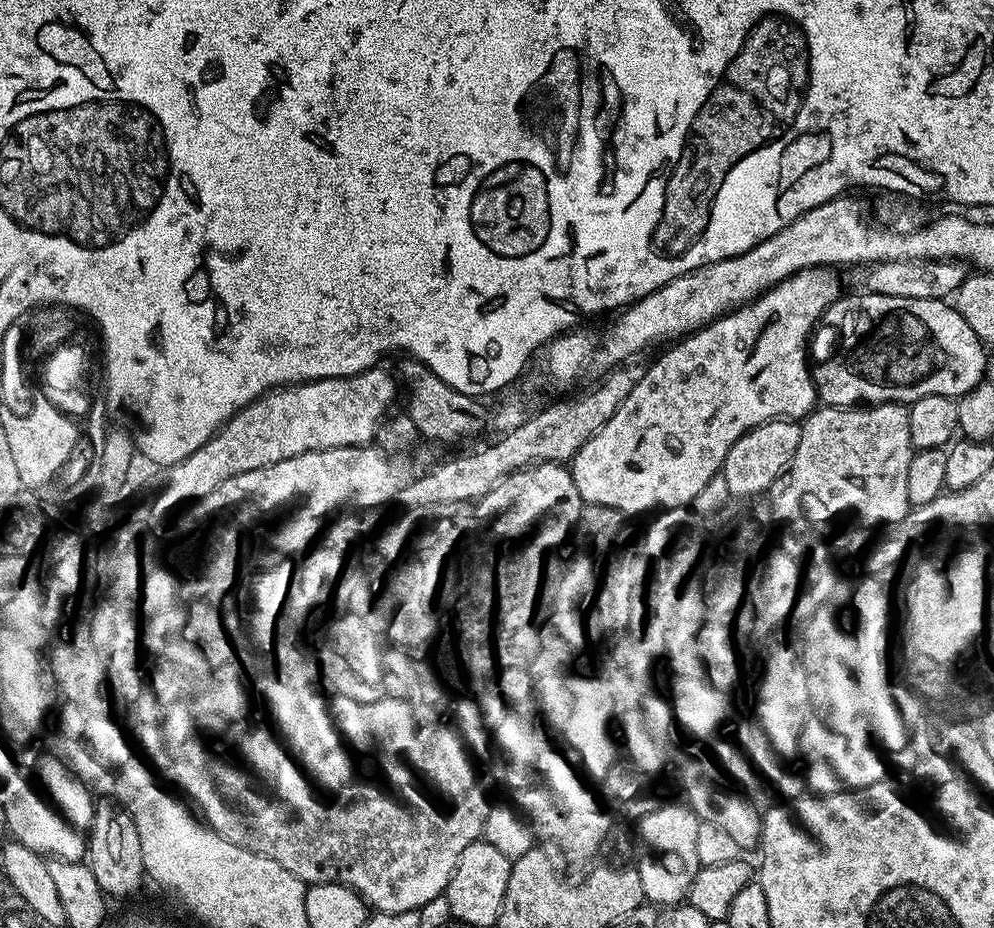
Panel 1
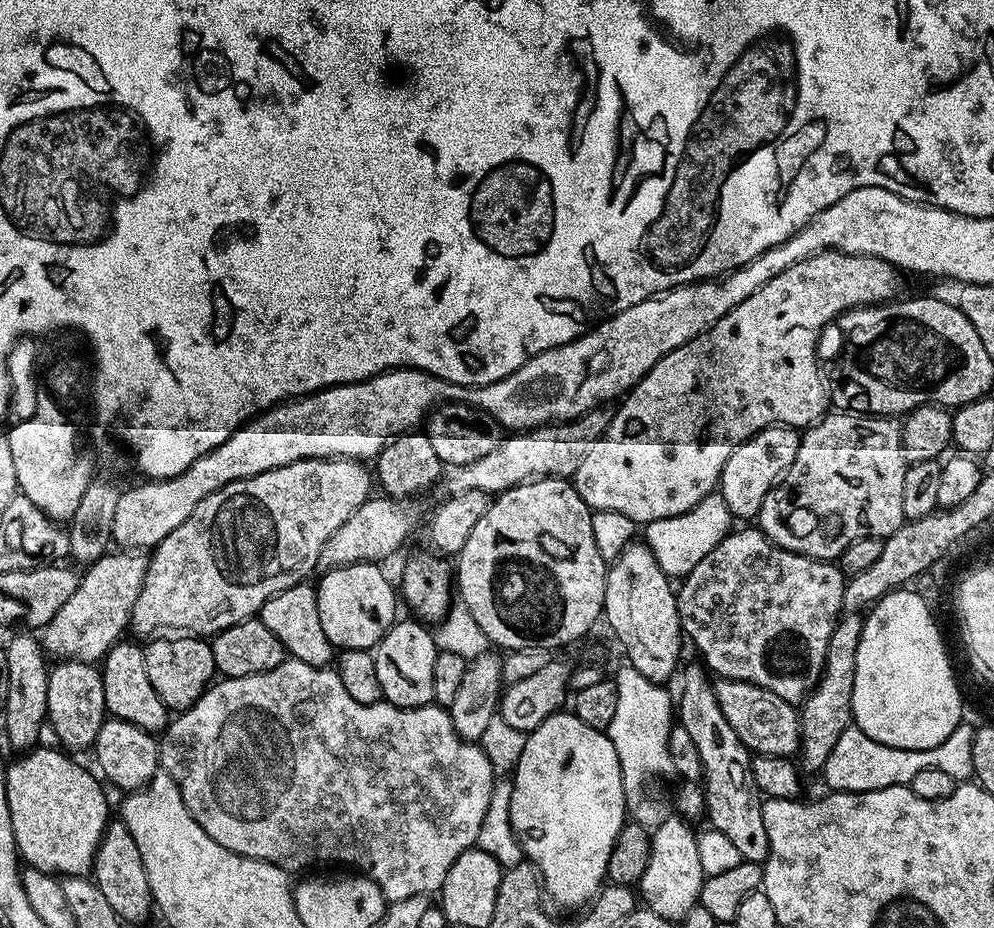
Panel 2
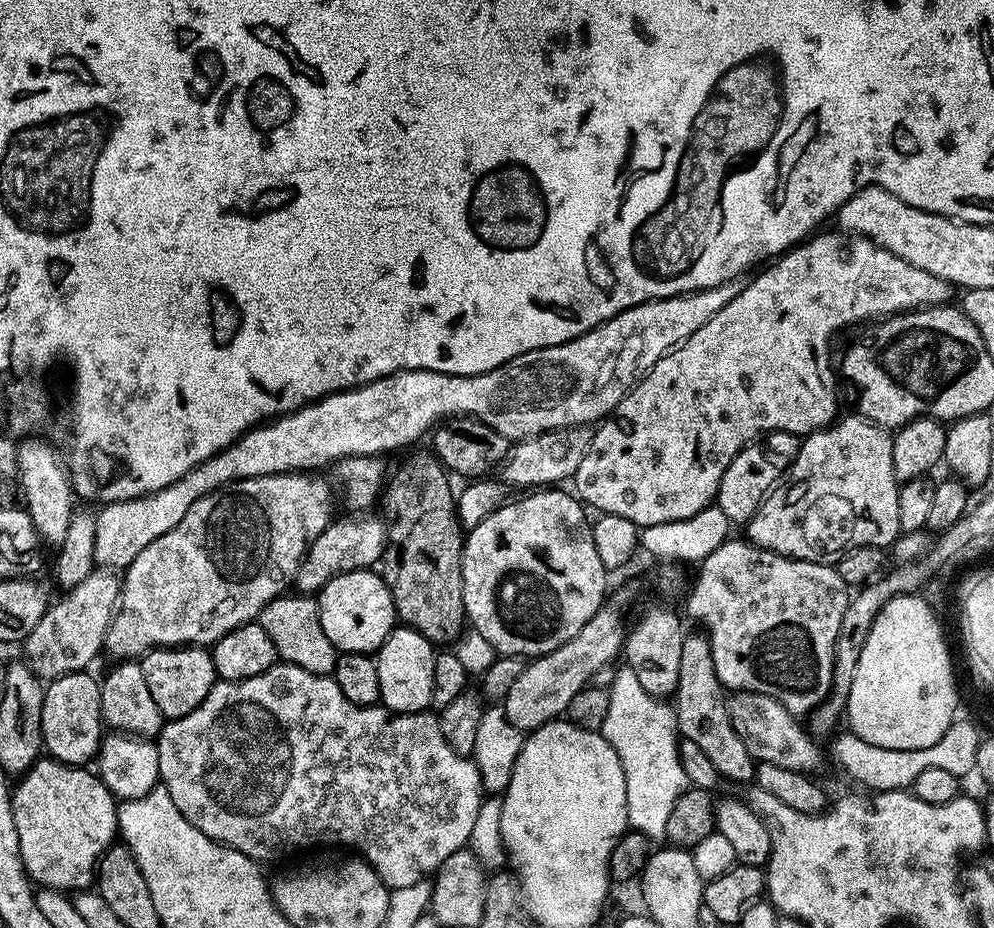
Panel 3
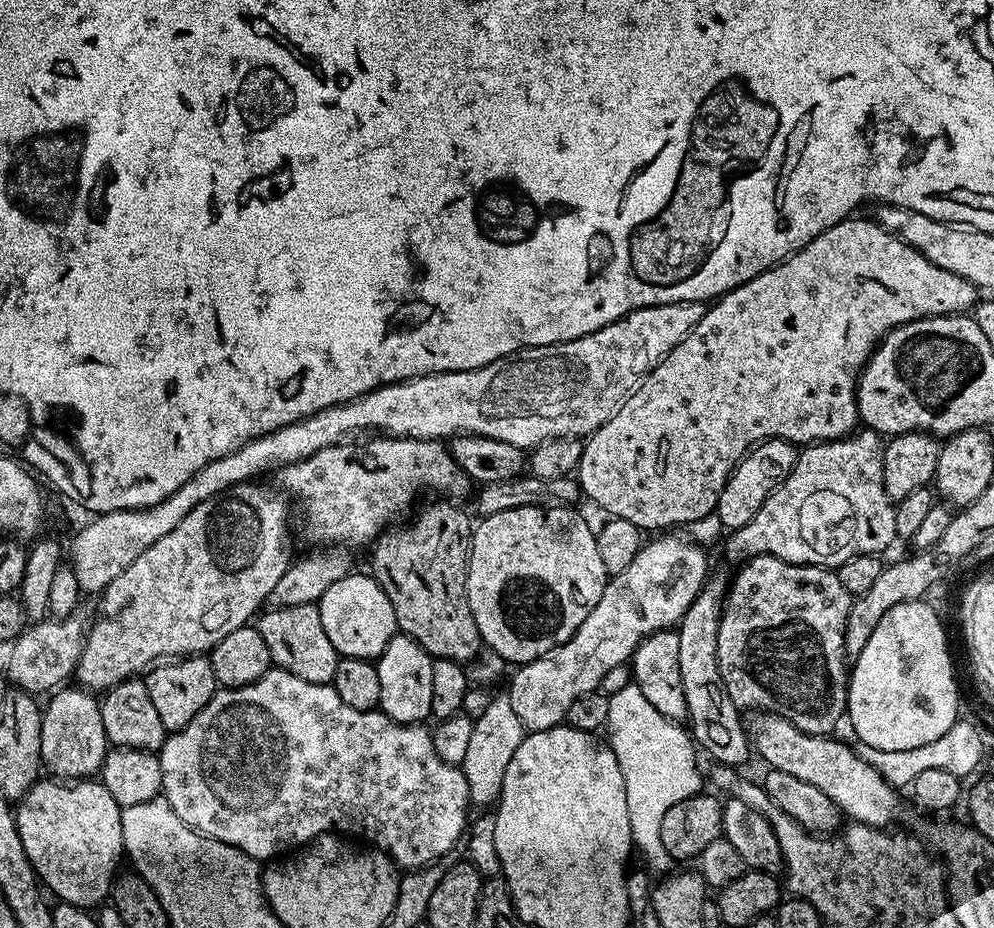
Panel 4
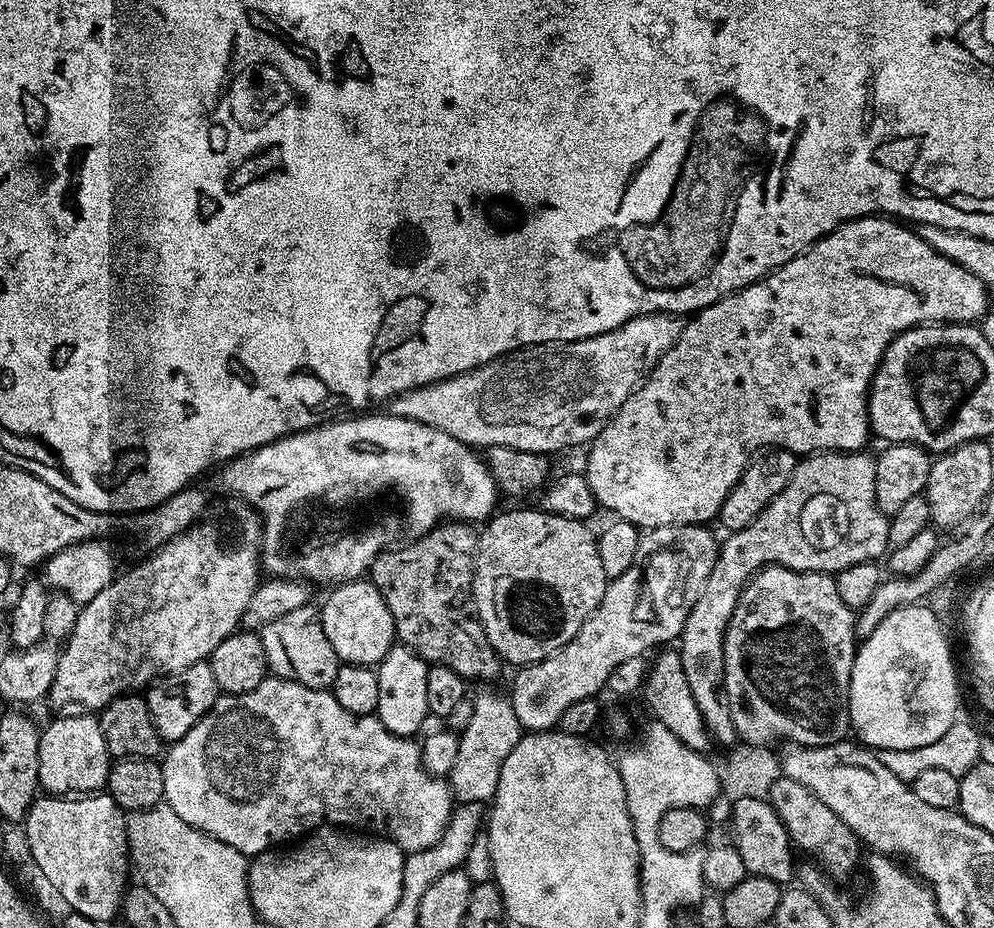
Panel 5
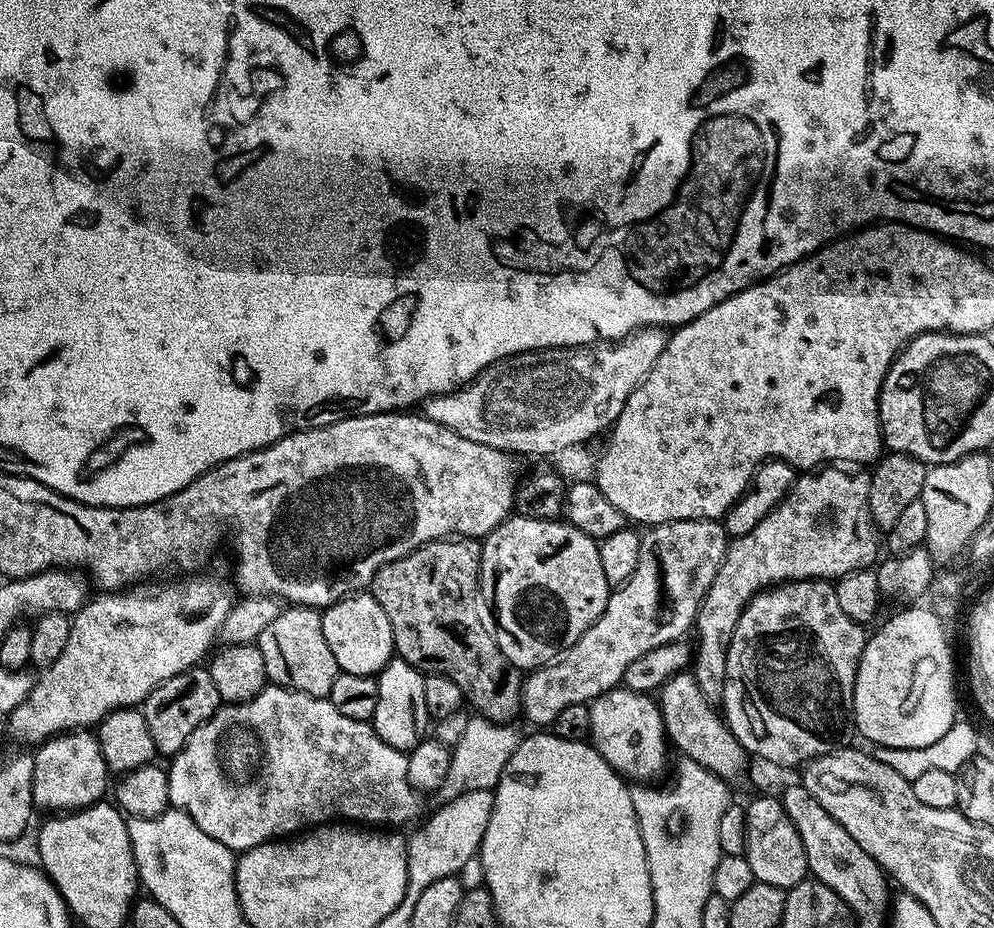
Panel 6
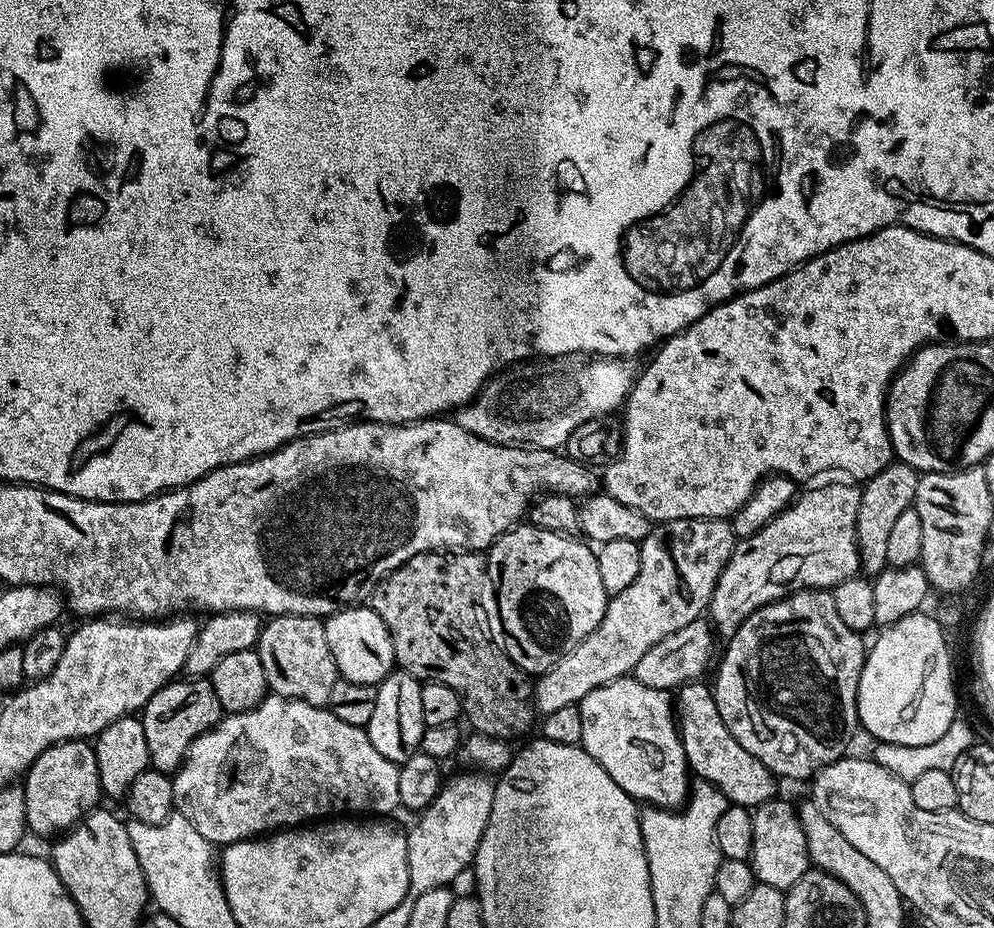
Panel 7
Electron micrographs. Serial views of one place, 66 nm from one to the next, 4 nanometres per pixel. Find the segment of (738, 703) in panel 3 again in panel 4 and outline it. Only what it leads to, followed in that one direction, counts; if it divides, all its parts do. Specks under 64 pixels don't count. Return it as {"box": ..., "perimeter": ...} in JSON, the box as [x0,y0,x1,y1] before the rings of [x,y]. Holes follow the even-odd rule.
{"box":[746,710,904,829],"perimeter":[[[752,710],[747,713],[746,716],[746,731],[748,734],[748,742],[749,745],[754,749],[755,755],[756,752],[761,756],[762,759],[765,760],[765,765],[768,768],[777,768],[778,770],[786,770],[786,774],[794,774],[797,778],[803,778],[806,782],[810,782],[814,786],[818,786],[818,790],[822,790],[822,794],[826,794],[829,798],[834,798],[834,802],[840,808],[841,813],[845,817],[848,817],[851,821],[854,821],[857,824],[868,824],[871,828],[882,828],[887,829],[889,827],[888,824],[891,820],[896,820],[900,815],[904,812],[904,804],[900,801],[901,793],[897,791],[897,789],[893,788],[891,784],[886,783],[886,781],[882,778],[882,774],[876,769],[874,766],[870,766],[870,762],[866,762],[864,759],[860,757],[859,751],[854,747],[851,748],[848,744],[843,744],[840,740],[832,740],[836,738],[829,738],[828,736],[811,736],[810,734],[806,734],[802,730],[798,730],[798,726],[794,726],[790,721],[786,718],[782,718],[781,716],[776,716],[773,712],[762,712],[759,710]]]}

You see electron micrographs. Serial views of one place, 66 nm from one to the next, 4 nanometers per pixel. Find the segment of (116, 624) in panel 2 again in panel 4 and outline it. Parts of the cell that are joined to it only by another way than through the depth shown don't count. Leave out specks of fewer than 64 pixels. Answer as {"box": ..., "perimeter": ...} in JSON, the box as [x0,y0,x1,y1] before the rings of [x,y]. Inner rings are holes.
{"box":[7,614,89,693],"perimeter":[[[80,614],[45,618],[40,623],[25,627],[24,631],[11,641],[7,649],[9,650],[7,679],[24,692],[55,693],[57,689],[67,685],[73,679],[89,627],[89,621],[87,619],[84,621]]]}

